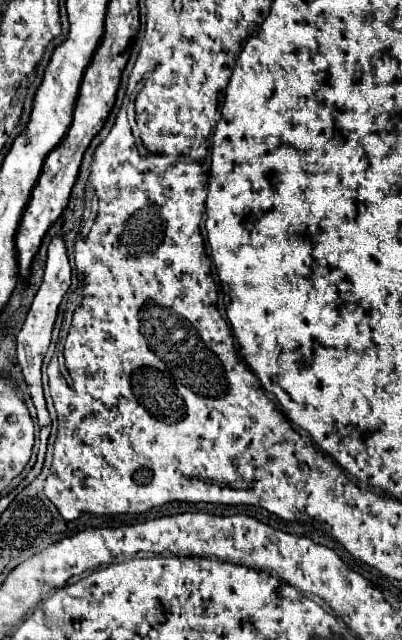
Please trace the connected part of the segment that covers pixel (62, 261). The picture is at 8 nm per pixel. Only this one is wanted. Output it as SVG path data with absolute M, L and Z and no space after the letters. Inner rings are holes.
M54 236L52 242L50 242L50 246L48 246L48 260L46 260L46 268L44 268L44 282L42 282L40 290L34 296L34 302L30 306L30 312L26 316L26 322L24 322L22 330L18 332L18 362L22 366L24 380L28 384L32 402L36 406L38 424L40 426L50 426L50 414L46 410L42 382L40 382L40 366L42 366L42 358L44 358L48 346L50 346L50 336L52 336L52 328L54 328L58 304L60 304L62 296L66 294L66 290L70 288L70 278L72 278L72 270L70 270L70 262L68 262L68 252L66 252L64 238L62 236Z

